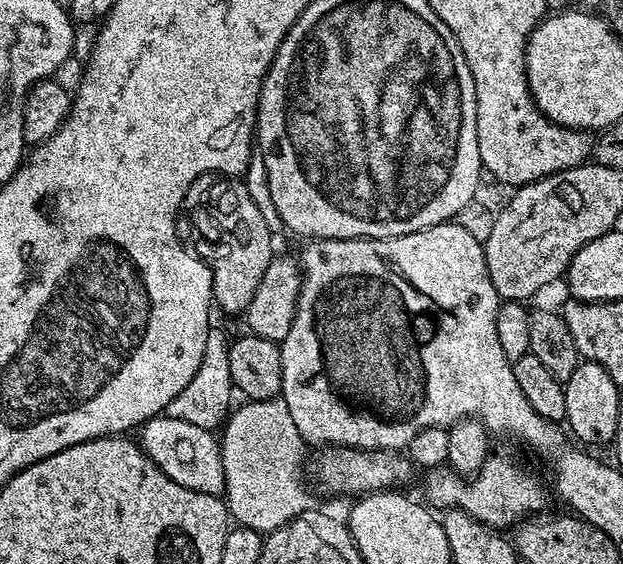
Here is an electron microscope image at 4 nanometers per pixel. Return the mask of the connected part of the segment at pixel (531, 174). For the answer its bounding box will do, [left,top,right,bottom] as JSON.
[472,46,595,188]

